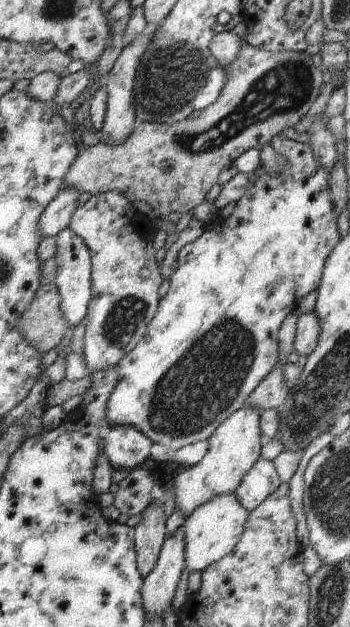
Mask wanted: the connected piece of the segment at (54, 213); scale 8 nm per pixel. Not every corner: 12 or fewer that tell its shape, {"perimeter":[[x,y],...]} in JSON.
{"perimeter":[[60,189],[40,215],[42,236],[69,228],[76,189]]}

